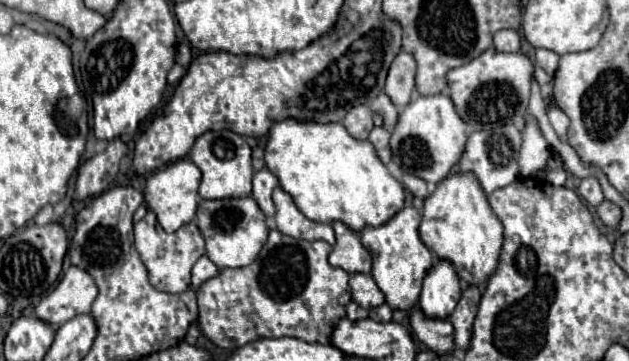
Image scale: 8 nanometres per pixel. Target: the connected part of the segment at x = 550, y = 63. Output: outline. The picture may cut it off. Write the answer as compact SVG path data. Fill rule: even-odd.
M537 49L535 61L537 61L537 65L539 65L541 69L545 69L549 75L555 75L557 65L559 65L559 55L553 53L553 51L547 51L547 49Z

